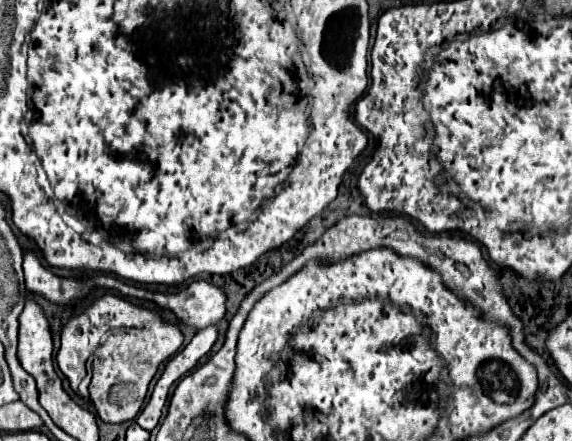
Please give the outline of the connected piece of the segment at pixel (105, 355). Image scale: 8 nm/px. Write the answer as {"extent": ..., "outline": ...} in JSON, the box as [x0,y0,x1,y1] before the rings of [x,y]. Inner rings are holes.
{"extent":[57,292,183,424],"outline":[[[107,292],[105,296],[97,298],[83,314],[79,314],[67,322],[67,326],[61,332],[61,348],[57,352],[57,364],[59,364],[61,372],[69,378],[71,388],[77,392],[77,386],[81,384],[81,380],[85,378],[85,372],[87,372],[87,360],[93,354],[93,378],[89,384],[89,398],[95,406],[97,416],[103,422],[119,424],[119,422],[133,420],[139,414],[141,404],[147,396],[147,386],[153,380],[159,364],[165,362],[167,358],[171,358],[181,344],[183,344],[183,334],[177,324],[163,322],[157,312],[153,312],[145,306],[135,306],[135,304],[127,302],[127,299]]]}

